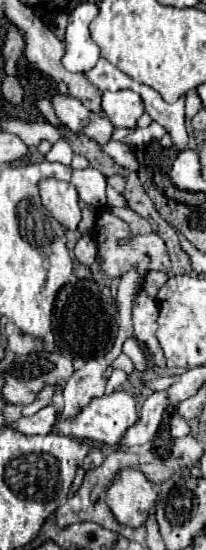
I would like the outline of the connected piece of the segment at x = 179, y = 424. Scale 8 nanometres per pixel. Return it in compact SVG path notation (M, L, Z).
M174 414L174 418L170 420L170 436L172 436L172 438L182 438L182 436L186 436L186 434L190 434L188 422L186 422L180 414Z

